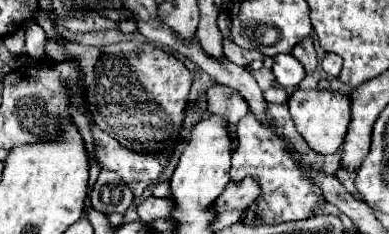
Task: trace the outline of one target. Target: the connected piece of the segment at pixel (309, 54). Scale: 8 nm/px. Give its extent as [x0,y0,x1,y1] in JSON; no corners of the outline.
[291,38,317,74]

